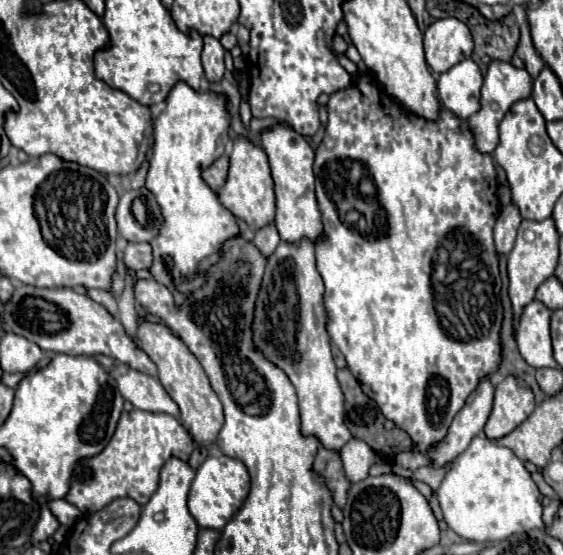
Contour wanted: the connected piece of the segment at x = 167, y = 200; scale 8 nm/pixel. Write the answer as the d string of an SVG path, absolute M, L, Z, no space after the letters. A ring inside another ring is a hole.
M178 82L172 88L172 92L166 98L166 110L154 122L154 146L146 176L146 188L152 190L152 194L156 194L156 202L160 202L164 226L160 228L160 234L150 242L154 252L150 274L152 278L156 278L156 282L172 290L176 306L182 306L184 300L188 298L188 292L180 292L178 288L184 282L184 276L190 276L202 258L208 258L212 252L220 252L220 246L224 246L224 242L228 242L230 238L238 238L240 234L234 214L220 204L218 194L202 180L202 172L226 152L226 144L230 140L228 132L230 132L230 116L226 112L224 98L218 94L196 92L184 82ZM166 256L172 258L170 266L166 264Z

